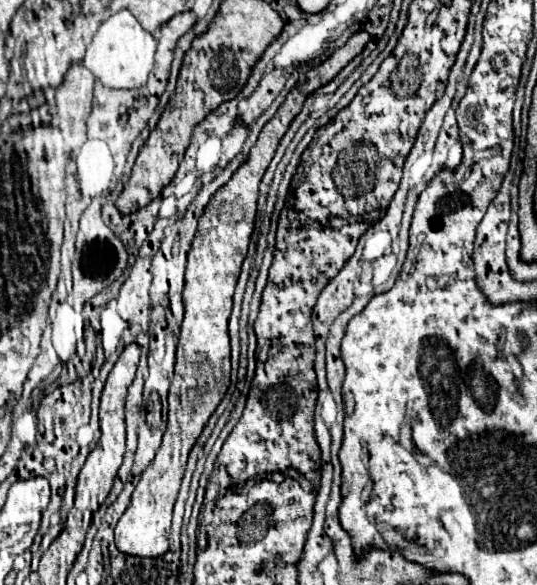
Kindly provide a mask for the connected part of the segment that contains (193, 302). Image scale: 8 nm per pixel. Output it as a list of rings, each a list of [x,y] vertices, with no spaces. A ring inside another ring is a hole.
[[[355,33],[349,37],[349,41],[343,47],[335,49],[335,53],[329,59],[309,69],[307,79],[289,91],[283,105],[265,123],[263,131],[259,133],[257,143],[249,151],[249,159],[233,173],[233,177],[223,187],[215,191],[215,195],[203,209],[203,215],[199,217],[197,233],[191,243],[191,251],[187,253],[185,291],[183,291],[185,317],[181,323],[181,333],[179,333],[179,343],[177,343],[175,375],[169,387],[167,429],[163,433],[163,443],[155,459],[143,471],[131,495],[129,505],[115,527],[115,545],[125,555],[159,557],[167,553],[173,503],[179,493],[179,485],[185,473],[189,451],[195,445],[197,437],[201,435],[211,413],[215,411],[215,407],[221,403],[223,395],[227,393],[229,373],[231,373],[229,333],[227,333],[231,297],[233,297],[239,271],[241,271],[241,263],[247,255],[247,245],[253,233],[259,181],[269,161],[273,159],[275,147],[279,145],[279,139],[289,129],[289,123],[293,121],[293,117],[301,111],[303,101],[313,91],[329,83],[355,55],[359,55],[369,39],[371,39],[369,33]]]

